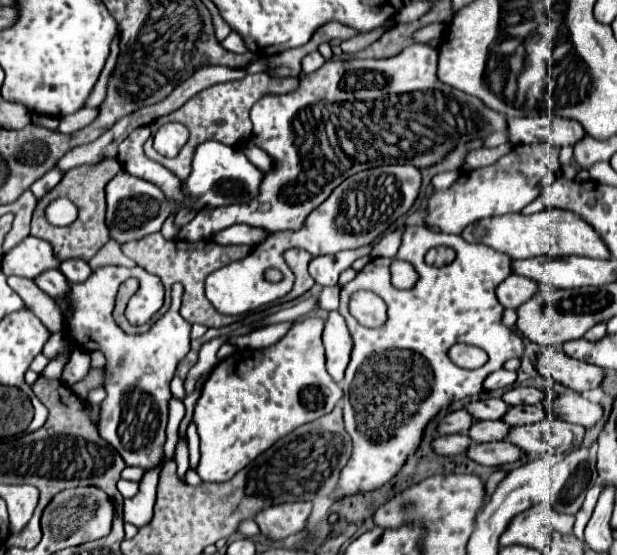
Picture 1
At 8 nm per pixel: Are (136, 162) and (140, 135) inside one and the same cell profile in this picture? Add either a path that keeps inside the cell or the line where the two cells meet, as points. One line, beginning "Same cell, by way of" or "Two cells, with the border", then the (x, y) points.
Same cell, by way of (137, 149)

